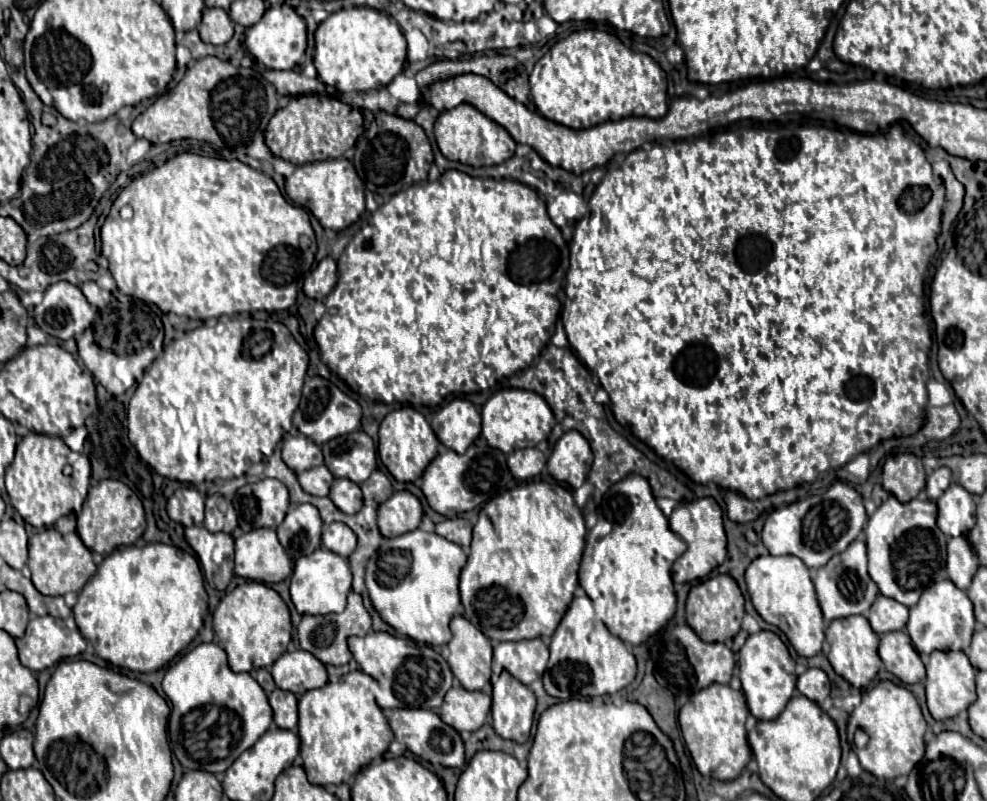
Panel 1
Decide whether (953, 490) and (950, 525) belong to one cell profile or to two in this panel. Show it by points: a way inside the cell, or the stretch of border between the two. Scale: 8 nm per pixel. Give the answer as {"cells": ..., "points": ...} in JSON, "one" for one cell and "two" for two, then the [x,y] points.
{"cells":"one","points":[[953,509],[956,525]]}

